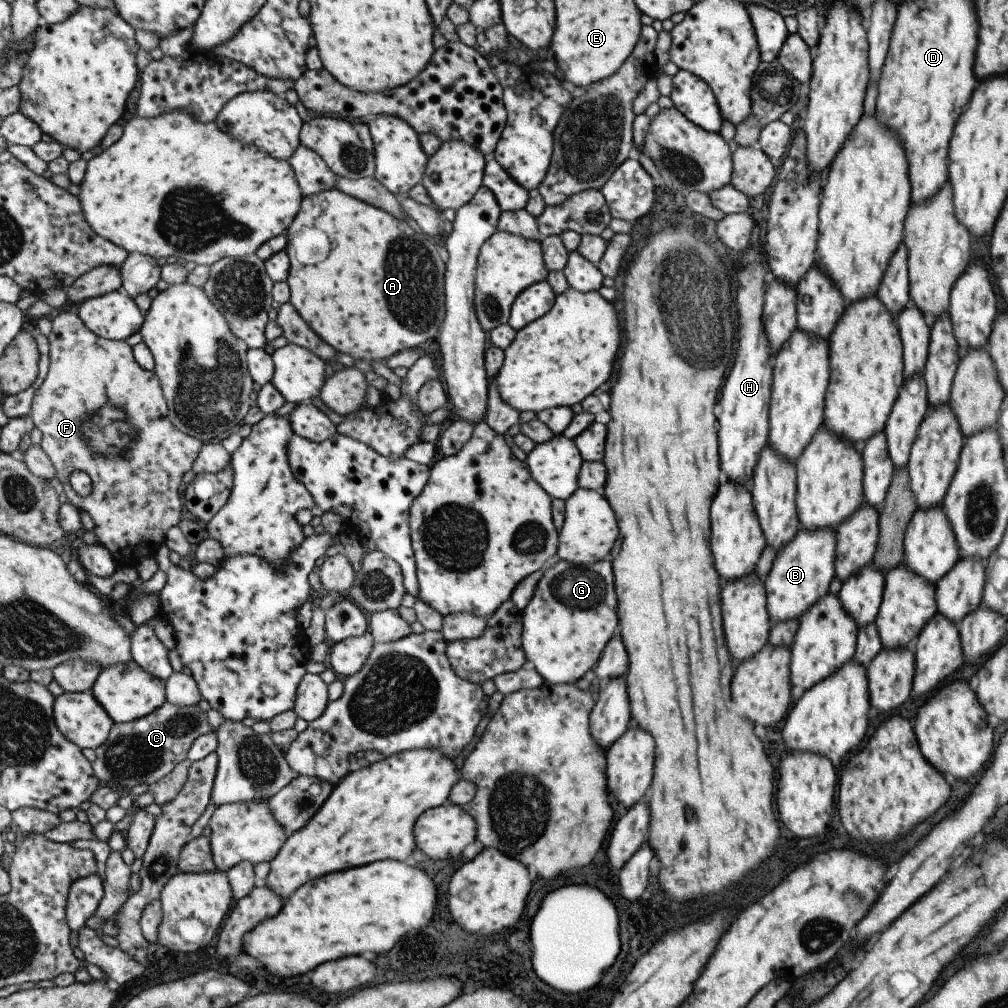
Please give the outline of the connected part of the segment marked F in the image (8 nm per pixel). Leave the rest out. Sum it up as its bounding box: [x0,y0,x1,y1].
[31,313,204,556]

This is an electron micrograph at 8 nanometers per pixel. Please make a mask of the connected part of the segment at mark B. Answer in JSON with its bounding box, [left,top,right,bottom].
[764,527,835,624]

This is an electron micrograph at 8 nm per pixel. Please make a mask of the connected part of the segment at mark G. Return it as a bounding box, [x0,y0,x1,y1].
[523,559,617,684]

